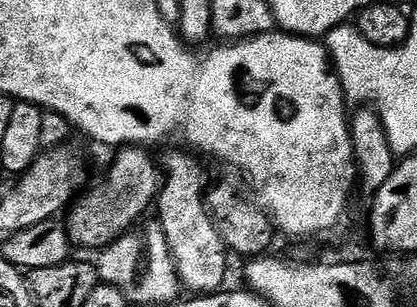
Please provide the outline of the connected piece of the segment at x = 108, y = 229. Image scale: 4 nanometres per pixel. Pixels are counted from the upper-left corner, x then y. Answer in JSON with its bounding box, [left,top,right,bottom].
[66,146,162,252]

